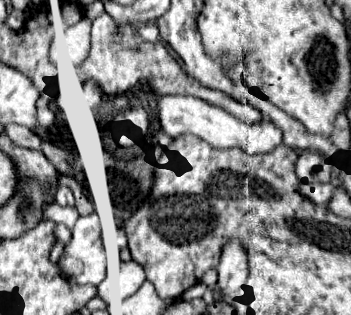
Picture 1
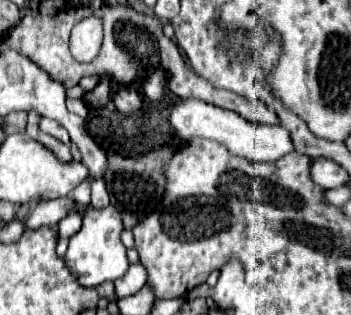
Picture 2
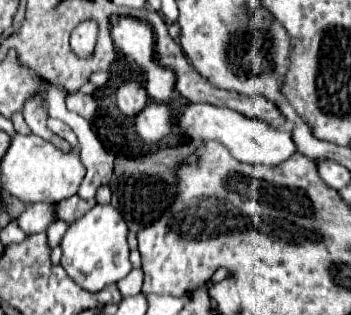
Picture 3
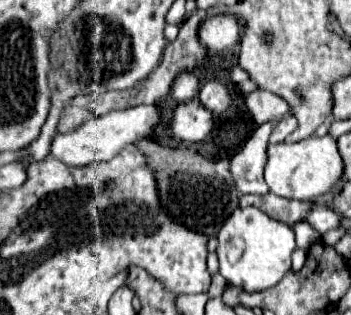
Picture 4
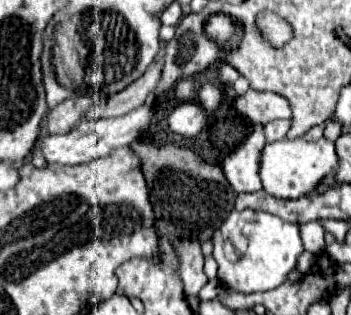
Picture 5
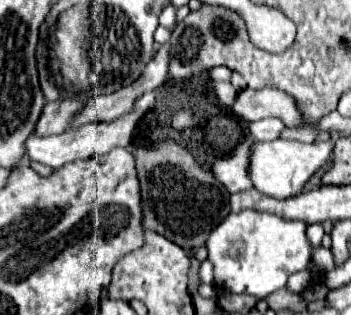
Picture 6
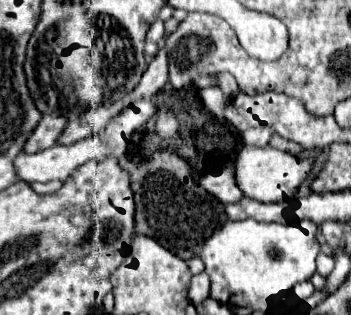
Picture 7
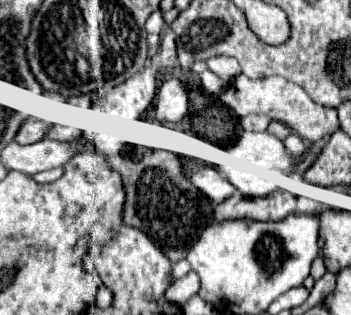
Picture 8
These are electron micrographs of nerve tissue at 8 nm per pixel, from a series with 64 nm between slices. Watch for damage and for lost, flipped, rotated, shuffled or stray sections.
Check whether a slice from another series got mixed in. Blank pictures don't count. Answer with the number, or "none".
none

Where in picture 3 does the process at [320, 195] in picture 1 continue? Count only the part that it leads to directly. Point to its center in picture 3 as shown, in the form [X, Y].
[349, 194]

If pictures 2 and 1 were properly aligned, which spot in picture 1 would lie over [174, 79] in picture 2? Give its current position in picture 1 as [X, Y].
[166, 80]

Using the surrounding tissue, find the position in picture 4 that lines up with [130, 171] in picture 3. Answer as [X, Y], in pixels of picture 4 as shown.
[220, 171]

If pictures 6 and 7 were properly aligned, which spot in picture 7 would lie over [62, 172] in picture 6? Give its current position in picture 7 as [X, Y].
[62, 186]

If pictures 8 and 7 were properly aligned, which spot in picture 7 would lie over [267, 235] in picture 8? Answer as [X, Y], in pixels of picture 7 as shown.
[271, 236]

